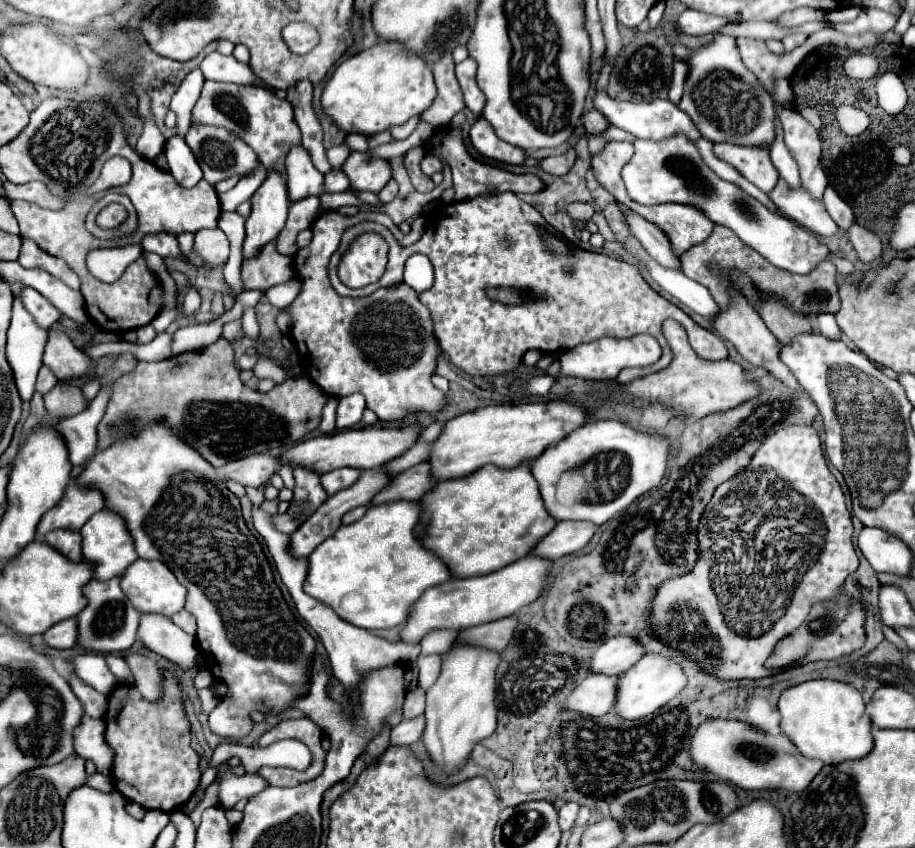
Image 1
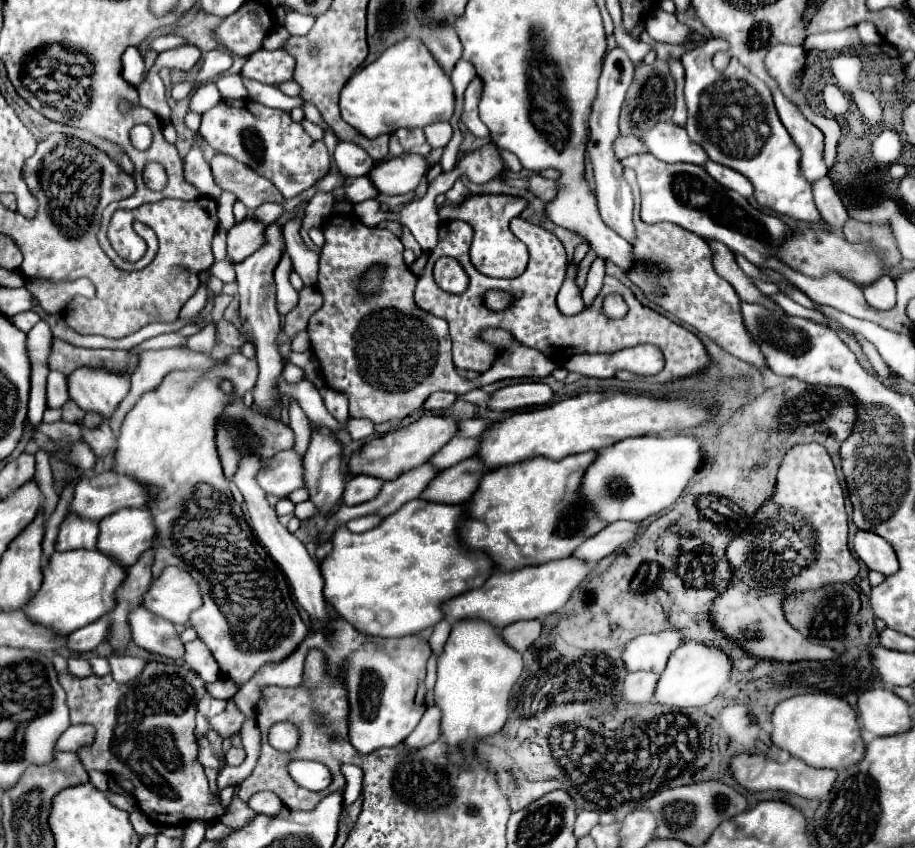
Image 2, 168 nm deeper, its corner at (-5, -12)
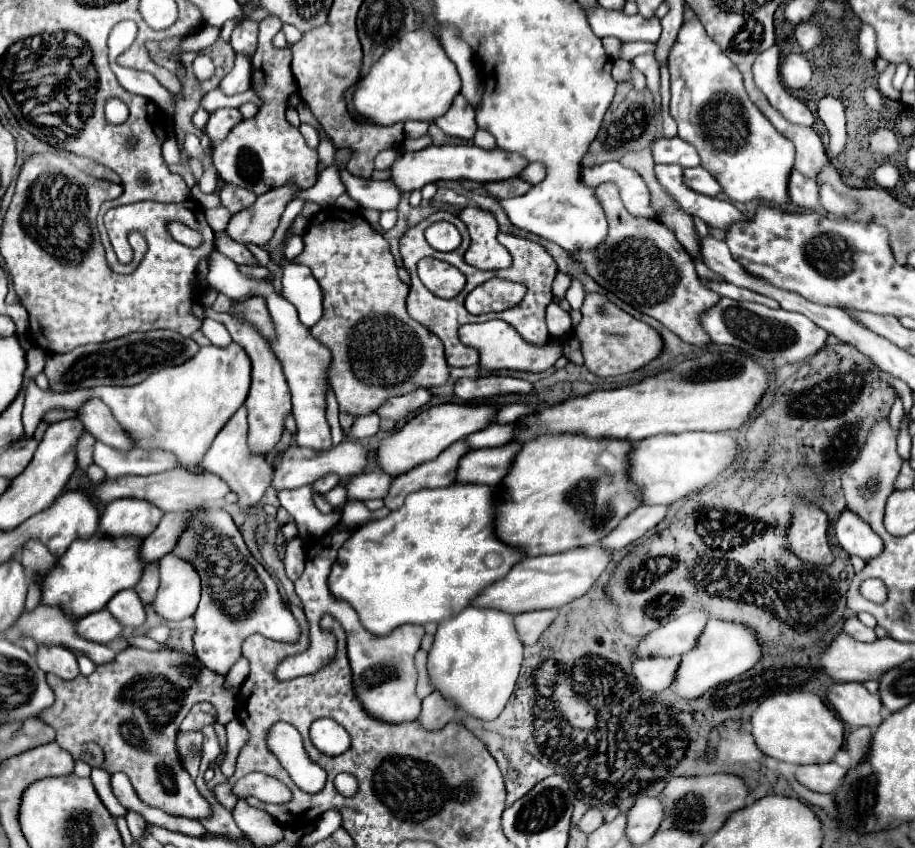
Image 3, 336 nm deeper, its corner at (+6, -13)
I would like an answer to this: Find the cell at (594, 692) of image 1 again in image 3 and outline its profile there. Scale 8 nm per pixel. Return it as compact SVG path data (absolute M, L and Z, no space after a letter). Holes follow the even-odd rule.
M677 657L637 659L633 663L633 677L637 679L637 683L645 691L659 693L659 691L663 691L663 689L667 689L671 685L673 669L677 669Z

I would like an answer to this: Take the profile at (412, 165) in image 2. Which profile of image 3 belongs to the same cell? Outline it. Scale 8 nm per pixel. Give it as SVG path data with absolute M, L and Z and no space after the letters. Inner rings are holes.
M429 145L421 151L415 153L401 153L397 161L391 167L391 177L389 181L395 183L395 187L405 193L413 189L421 189L429 181L439 181L439 179L473 179L473 181L501 181L509 177L517 177L521 169L527 165L525 159L519 155L507 153L503 149L493 149L485 151L475 145Z

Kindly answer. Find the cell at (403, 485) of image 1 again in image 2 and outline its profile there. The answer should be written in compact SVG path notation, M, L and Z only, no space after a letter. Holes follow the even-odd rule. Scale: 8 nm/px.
M468 458L458 462L452 468L442 470L430 486L420 496L428 502L444 502L444 504L464 504L472 498L474 490L484 476L484 466L480 466L480 458Z

